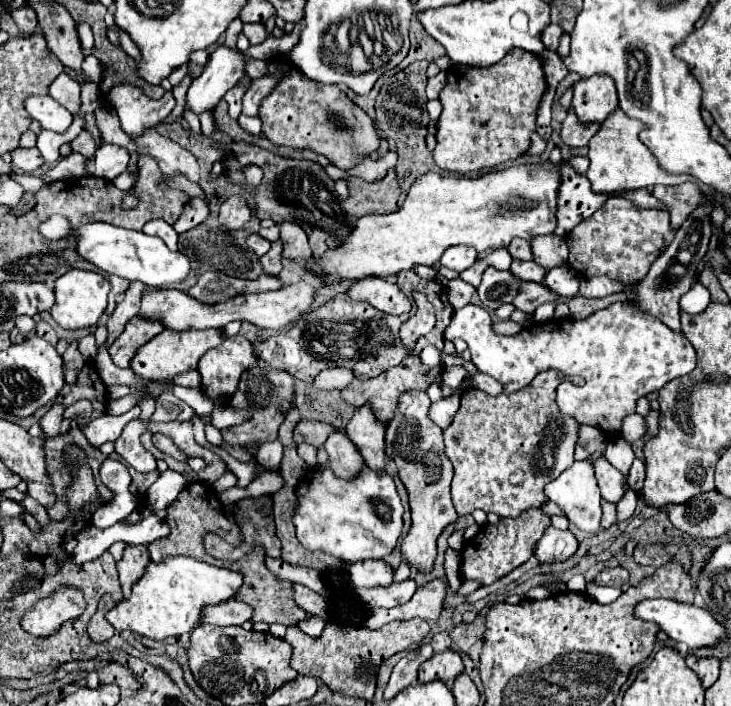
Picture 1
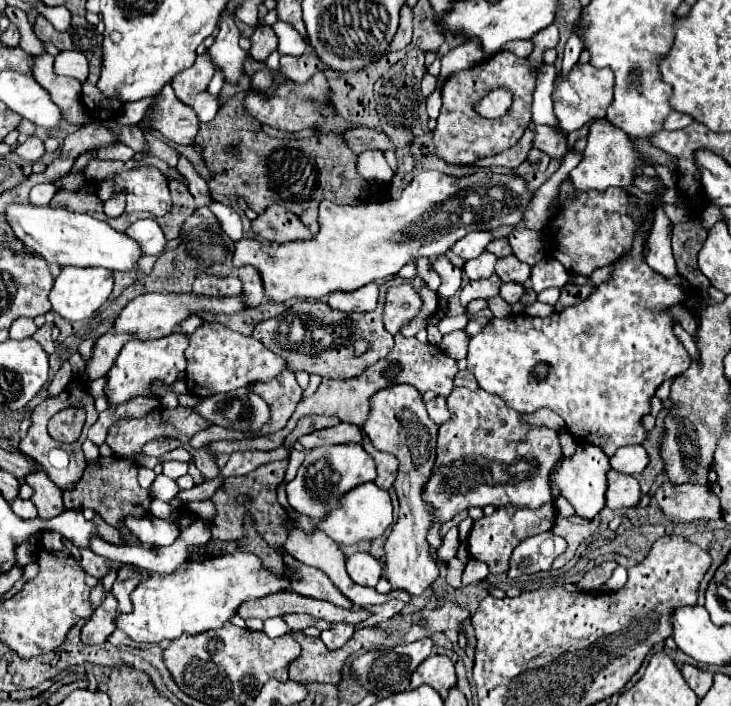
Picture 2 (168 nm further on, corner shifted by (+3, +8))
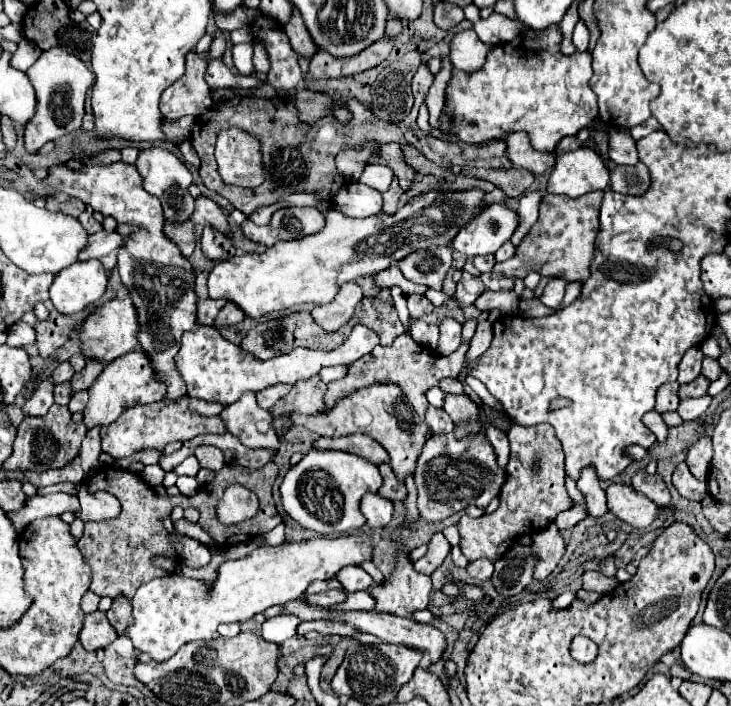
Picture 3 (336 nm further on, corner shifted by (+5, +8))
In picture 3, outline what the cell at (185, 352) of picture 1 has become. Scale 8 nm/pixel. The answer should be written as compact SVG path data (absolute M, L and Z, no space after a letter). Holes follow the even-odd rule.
M132 351L108 363L104 371L98 375L98 379L94 381L94 385L88 389L88 395L90 399L84 409L84 425L92 429L92 427L104 427L116 421L116 417L120 417L128 407L134 407L138 403L160 401L166 395L166 387L154 379L154 371L150 367L146 353Z

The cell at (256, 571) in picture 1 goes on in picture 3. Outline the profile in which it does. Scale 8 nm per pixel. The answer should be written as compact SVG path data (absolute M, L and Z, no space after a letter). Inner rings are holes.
M304 621L298 627L298 635L304 635L308 631L316 631L320 635L342 635L342 637L352 637L356 633L354 627L342 621Z

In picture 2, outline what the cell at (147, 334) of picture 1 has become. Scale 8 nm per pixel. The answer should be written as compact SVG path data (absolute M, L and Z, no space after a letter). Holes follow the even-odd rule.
M108 331L104 333L96 345L94 345L94 353L92 353L92 359L88 361L88 367L86 367L86 377L92 381L92 379L98 379L98 377L104 377L110 367L114 365L122 345L126 341L130 341L132 337L122 337L114 331Z

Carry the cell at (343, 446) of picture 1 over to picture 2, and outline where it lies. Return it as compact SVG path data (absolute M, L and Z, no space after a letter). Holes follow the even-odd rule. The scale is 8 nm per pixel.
M346 443L346 445L322 445L318 449L308 451L304 463L298 469L298 475L288 483L286 495L288 503L294 505L298 513L308 515L310 519L322 519L334 505L338 505L338 499L350 491L352 487L374 481L376 479L376 467L372 457L364 451L358 443Z

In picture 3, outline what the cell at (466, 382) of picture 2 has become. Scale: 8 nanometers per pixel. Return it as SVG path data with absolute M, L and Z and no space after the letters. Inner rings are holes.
M452 377L440 381L438 387L440 387L444 393L454 393L454 395L462 395L462 393L464 393L464 385L462 385L458 379L452 379Z

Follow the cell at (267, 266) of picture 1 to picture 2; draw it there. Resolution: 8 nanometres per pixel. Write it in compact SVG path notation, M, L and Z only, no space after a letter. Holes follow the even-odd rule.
M244 265L236 273L244 281L242 295L244 295L246 303L248 303L248 307L256 307L256 305L264 303L264 285L262 285L258 269L254 269L252 265Z

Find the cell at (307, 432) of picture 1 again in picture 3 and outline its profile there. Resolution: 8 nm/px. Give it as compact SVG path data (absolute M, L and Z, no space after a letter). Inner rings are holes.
M348 435L348 437L332 437L332 439L320 437L314 443L314 449L338 449L338 451L354 453L354 455L360 455L360 457L368 459L374 465L380 465L380 463L388 463L390 461L386 449L382 449L368 435Z

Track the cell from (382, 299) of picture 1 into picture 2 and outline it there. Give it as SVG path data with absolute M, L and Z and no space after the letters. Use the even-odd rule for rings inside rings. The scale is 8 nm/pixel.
M376 283L364 285L354 293L332 293L328 297L328 305L338 311L374 311L378 307L380 287Z

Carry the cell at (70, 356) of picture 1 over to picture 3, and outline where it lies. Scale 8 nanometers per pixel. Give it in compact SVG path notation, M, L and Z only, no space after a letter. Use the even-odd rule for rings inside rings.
M46 379L42 381L36 391L32 393L32 397L22 405L22 411L26 417L44 417L48 413L48 409L52 407L54 403L54 397L52 397L52 383Z

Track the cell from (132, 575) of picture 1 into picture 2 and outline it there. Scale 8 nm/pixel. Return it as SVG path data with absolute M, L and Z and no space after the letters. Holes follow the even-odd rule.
M120 565L120 571L118 571L118 577L112 585L112 595L118 599L118 611L120 613L128 613L132 609L132 603L130 603L130 593L136 589L136 585L140 583L140 577L138 577L138 569L134 565Z

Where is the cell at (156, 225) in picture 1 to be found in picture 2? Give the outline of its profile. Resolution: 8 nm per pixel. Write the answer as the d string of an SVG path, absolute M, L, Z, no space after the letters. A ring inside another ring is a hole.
M138 219L136 223L132 223L126 229L126 233L142 245L142 251L146 255L162 253L166 243L168 243L166 235L164 235L164 231L156 219Z

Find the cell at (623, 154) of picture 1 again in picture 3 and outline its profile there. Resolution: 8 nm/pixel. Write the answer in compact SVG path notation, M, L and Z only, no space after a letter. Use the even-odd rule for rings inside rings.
M592 149L564 151L556 157L546 191L552 195L580 197L590 191L604 191L610 185L610 171Z

